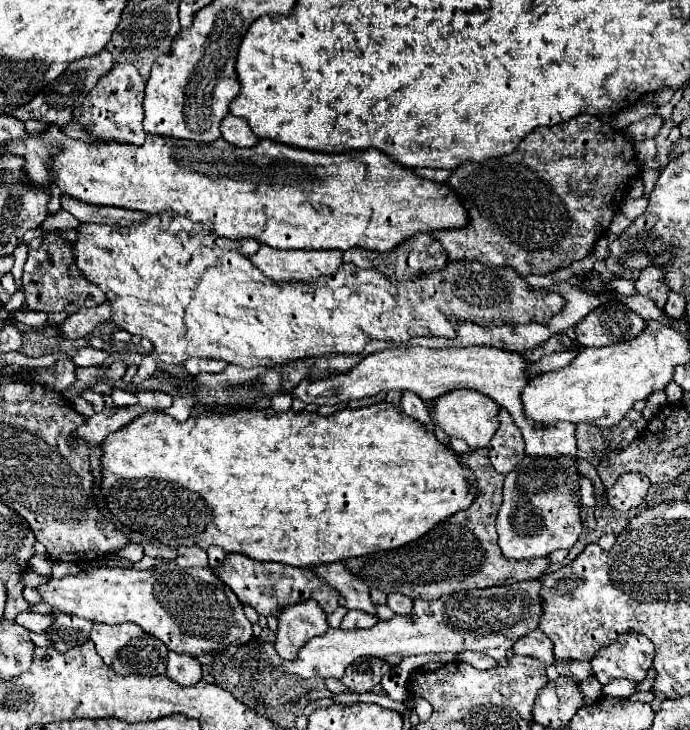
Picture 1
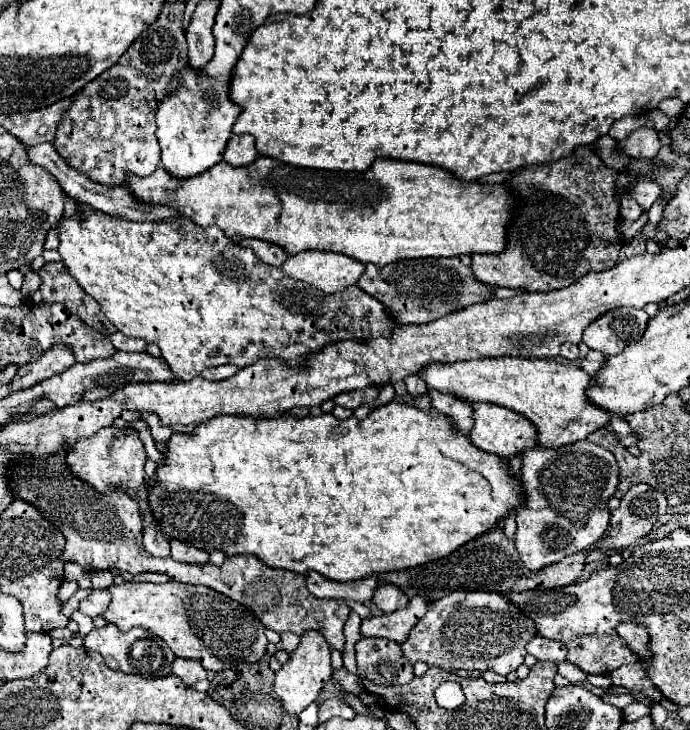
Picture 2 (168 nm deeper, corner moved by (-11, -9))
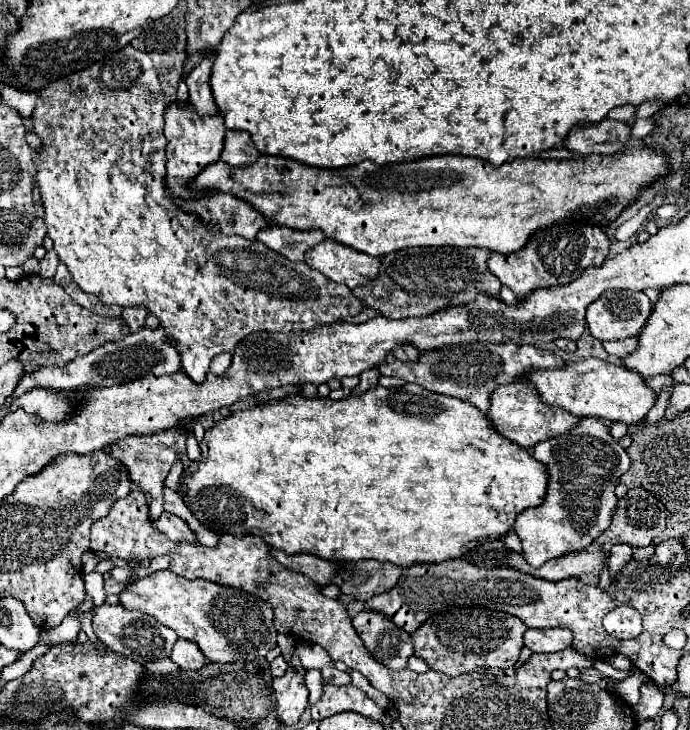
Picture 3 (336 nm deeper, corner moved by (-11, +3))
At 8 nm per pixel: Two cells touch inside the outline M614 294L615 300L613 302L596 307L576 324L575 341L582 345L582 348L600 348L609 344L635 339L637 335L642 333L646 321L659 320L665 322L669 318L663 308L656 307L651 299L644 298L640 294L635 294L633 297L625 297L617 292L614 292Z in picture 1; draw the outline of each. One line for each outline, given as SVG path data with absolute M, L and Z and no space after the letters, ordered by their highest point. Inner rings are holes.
M614 292L614 294L616 301L622 303L626 308L635 311L642 319L644 319L644 322L649 320L665 322L669 318L666 312L663 311L663 308L656 307L651 299L644 298L640 294L635 294L633 297L625 297L617 292Z
M613 300L590 311L575 327L575 341L582 348L600 348L635 339L642 333L645 322L635 311Z

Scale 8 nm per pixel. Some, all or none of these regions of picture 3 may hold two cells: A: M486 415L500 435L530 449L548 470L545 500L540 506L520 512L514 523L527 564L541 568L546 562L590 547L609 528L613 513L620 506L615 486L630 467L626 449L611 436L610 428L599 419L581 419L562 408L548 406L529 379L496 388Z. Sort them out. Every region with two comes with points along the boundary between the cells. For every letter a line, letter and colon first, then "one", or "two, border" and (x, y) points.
A: two, border (582, 419), (565, 434), (539, 441), (531, 450)

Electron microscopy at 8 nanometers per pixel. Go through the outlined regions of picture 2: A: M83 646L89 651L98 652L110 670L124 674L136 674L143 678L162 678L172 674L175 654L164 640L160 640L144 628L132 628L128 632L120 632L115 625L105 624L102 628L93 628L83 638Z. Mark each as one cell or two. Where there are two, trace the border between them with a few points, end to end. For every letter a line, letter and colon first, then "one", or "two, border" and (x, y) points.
A: one

